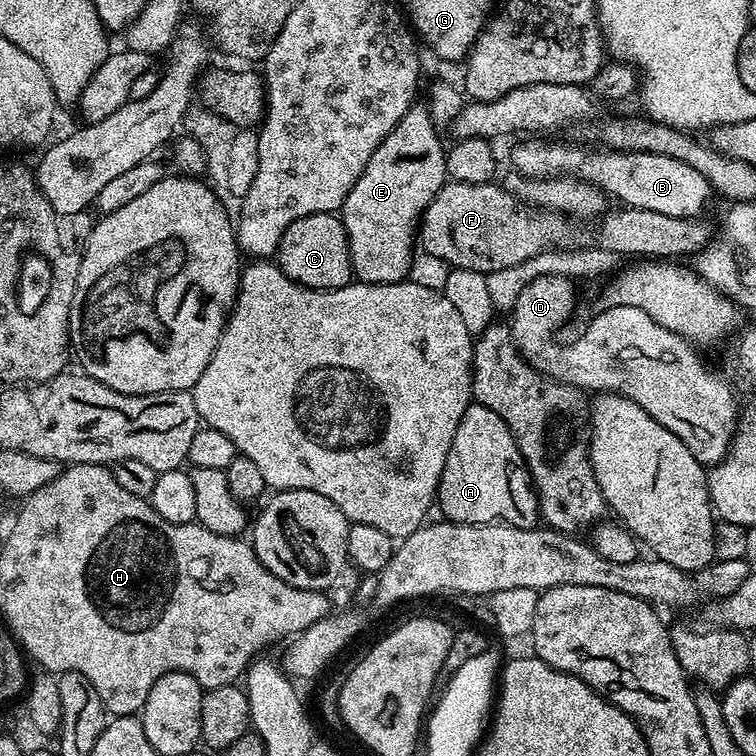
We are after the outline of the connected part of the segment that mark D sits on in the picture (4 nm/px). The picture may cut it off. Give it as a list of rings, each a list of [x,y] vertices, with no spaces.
[[[544,275],[538,277],[516,298],[510,309],[512,320],[509,328],[516,349],[528,364],[534,366],[544,376],[560,380],[564,366],[559,362],[560,349],[551,346],[554,334],[571,318],[576,308],[575,281],[562,275]]]

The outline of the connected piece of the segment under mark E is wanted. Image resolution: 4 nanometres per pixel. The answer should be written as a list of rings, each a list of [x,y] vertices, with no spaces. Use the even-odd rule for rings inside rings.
[[[427,103],[413,104],[406,114],[386,134],[384,141],[370,154],[370,162],[366,162],[366,170],[354,182],[354,190],[346,194],[346,202],[340,207],[339,217],[344,224],[350,246],[350,262],[352,275],[361,284],[398,284],[409,279],[408,271],[412,268],[412,247],[418,244],[420,217],[424,208],[442,190],[449,179],[447,170],[446,148],[440,145],[440,136],[436,133],[434,113]]]

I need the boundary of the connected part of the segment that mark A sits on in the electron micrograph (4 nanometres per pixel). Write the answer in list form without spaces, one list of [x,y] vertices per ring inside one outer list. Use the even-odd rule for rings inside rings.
[[[475,402],[468,405],[458,430],[454,430],[454,442],[450,442],[450,454],[446,454],[446,466],[436,487],[435,503],[445,521],[454,524],[494,524],[503,522],[515,528],[534,528],[540,520],[540,504],[536,501],[536,488],[532,476],[524,465],[522,454],[510,434],[510,426],[486,406]]]

